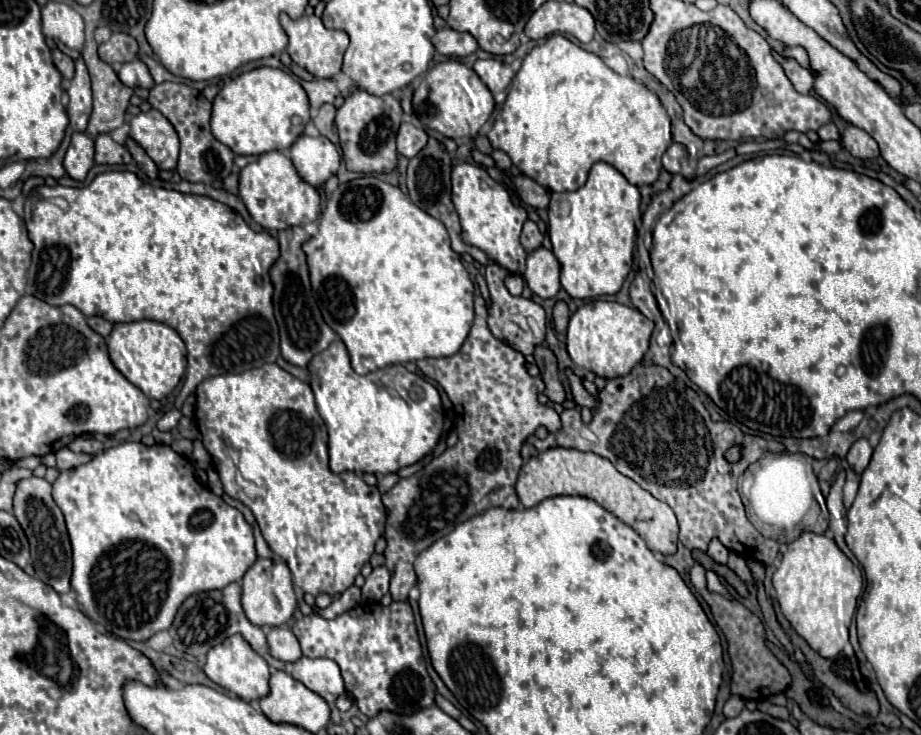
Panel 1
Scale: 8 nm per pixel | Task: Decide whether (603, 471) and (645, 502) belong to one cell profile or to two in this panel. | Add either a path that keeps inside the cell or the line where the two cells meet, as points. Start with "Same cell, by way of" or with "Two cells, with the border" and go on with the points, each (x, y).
Same cell, by way of (634, 487)

